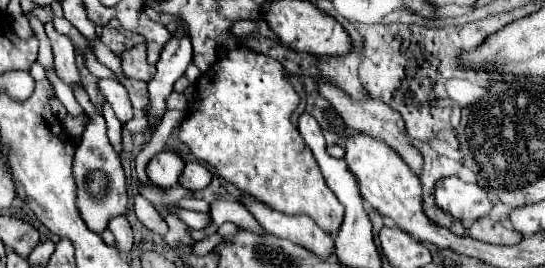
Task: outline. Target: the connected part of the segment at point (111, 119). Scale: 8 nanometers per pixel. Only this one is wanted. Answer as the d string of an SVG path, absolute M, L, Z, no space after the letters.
M103 104L103 116L107 120L107 136L111 140L111 144L115 146L115 152L121 154L123 152L123 140L121 140L121 122L115 118L113 110L109 104Z

